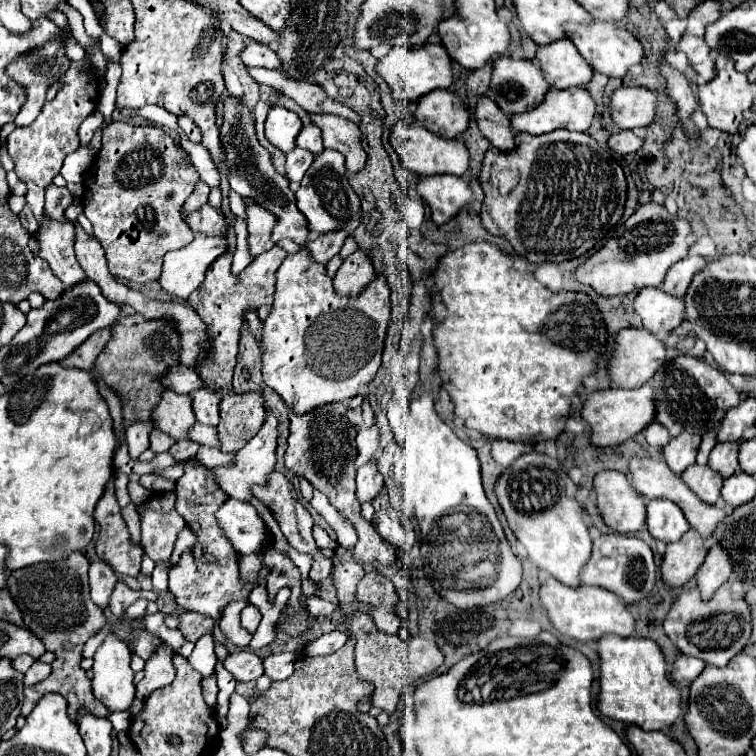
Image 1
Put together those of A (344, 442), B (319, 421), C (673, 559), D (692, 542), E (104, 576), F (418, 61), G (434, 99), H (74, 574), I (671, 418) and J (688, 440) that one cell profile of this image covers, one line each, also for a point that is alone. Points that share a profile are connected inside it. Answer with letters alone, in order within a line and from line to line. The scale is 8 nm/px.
A B
C D
E
F
G
H
I
J

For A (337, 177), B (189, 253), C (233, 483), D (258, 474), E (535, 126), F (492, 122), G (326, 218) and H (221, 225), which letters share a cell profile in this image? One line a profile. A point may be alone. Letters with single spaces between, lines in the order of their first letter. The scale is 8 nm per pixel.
A G
B
C D
E
F
H

